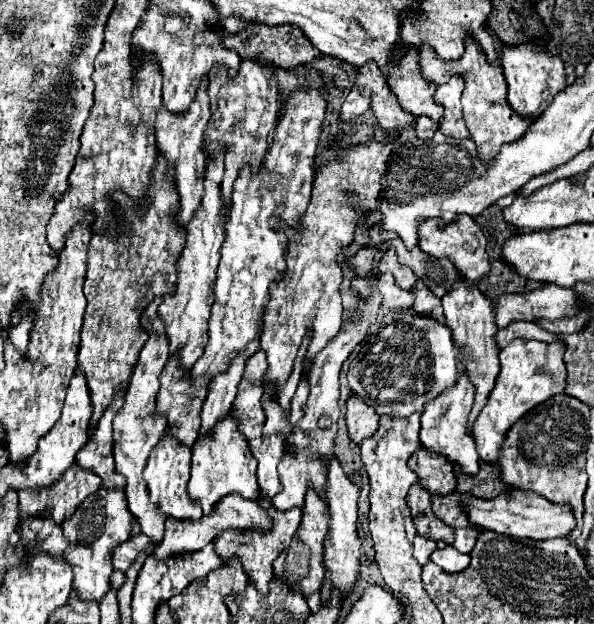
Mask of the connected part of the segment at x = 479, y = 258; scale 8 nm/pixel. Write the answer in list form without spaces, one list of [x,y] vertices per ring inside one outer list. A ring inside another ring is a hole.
[[[458,216],[454,222],[448,222],[446,226],[440,226],[438,218],[422,218],[422,224],[418,226],[418,236],[418,244],[426,254],[436,258],[450,258],[458,272],[462,272],[462,276],[470,282],[478,282],[490,274],[492,266],[486,254],[486,238],[472,216]]]

